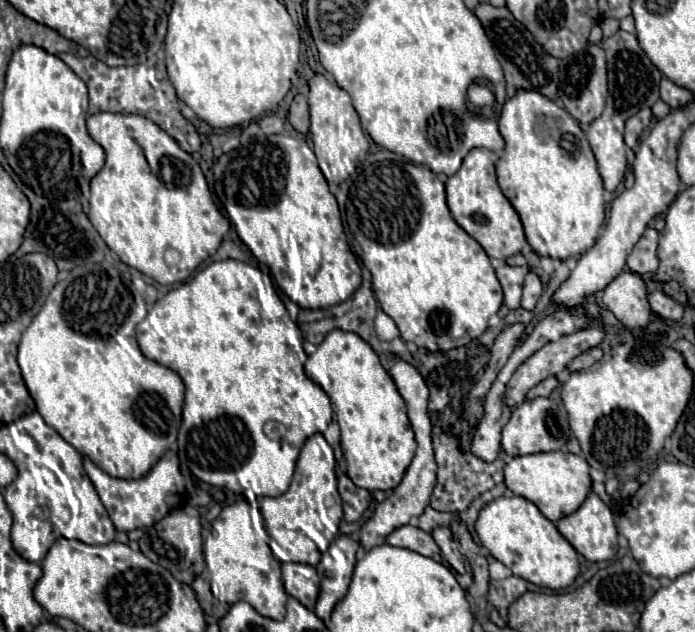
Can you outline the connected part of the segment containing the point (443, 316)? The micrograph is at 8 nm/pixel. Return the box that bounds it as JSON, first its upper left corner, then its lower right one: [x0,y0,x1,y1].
[345,159,503,351]

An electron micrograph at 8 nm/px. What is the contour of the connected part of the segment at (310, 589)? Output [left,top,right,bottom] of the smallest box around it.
[283,563,319,609]

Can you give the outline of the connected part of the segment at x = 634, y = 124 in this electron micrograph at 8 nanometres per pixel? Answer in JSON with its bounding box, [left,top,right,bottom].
[625,115,645,149]

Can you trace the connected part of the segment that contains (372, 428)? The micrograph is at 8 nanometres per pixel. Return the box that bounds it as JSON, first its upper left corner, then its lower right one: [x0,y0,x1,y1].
[305,329,415,491]

